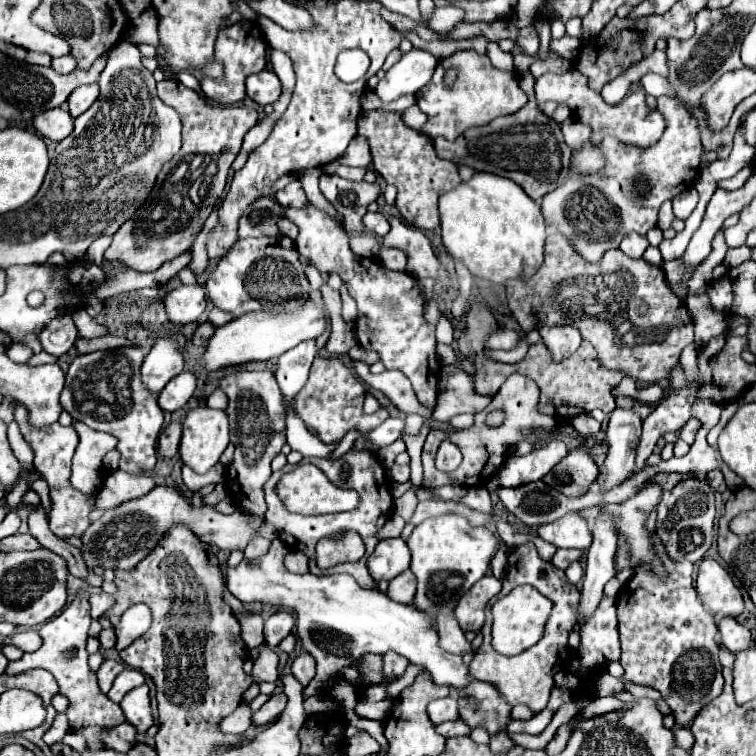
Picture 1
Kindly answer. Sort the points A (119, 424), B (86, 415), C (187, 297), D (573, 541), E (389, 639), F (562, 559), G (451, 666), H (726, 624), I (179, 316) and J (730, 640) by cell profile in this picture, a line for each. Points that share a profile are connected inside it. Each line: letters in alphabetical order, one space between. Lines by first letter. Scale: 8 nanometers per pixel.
A B
C I
D
E G
F
H J

